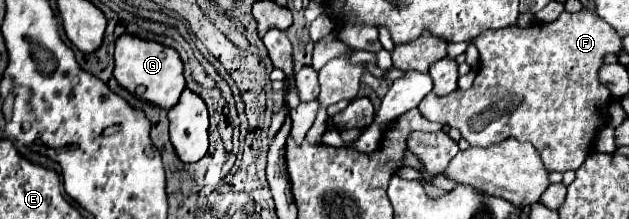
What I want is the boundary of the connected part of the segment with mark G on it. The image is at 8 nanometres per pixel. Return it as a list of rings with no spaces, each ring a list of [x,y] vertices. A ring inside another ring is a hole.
[[[122,35],[116,41],[116,53],[114,53],[114,77],[118,81],[120,87],[124,87],[126,91],[134,93],[136,87],[146,87],[142,101],[160,107],[160,109],[170,109],[178,103],[186,83],[184,83],[184,73],[182,73],[182,61],[180,55],[174,49],[166,49],[160,43],[154,41],[140,41],[138,37],[132,35]]]

